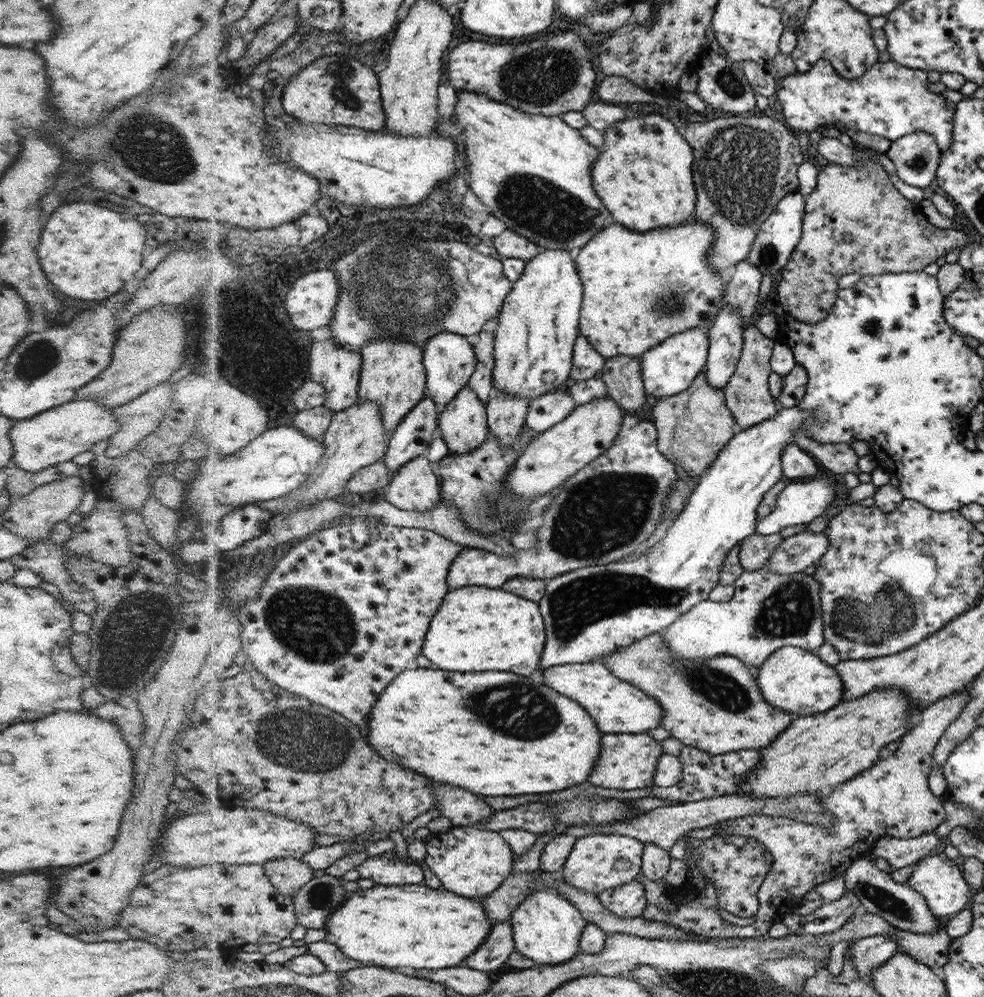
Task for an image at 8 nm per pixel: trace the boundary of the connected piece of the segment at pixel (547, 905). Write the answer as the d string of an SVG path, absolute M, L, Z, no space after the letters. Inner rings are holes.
M556 888L532 892L530 897L519 903L510 918L514 928L515 950L538 965L562 964L574 959L581 952L579 942L588 924L579 911L568 897L556 892Z

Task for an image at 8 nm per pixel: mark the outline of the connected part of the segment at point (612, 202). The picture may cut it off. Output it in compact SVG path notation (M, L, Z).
M647 114L616 122L604 131L604 144L600 150L602 152L591 173L596 192L600 192L600 196L604 196L604 204L612 208L611 222L622 224L634 232L648 232L654 228L674 228L690 221L694 204L698 203L698 193L694 192L695 184L690 178L692 150L688 150L687 138L678 134L670 120L662 118L662 115Z

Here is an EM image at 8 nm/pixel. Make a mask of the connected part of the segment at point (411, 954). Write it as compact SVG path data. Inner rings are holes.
M422 884L414 886L376 886L372 890L362 890L364 894L354 892L352 898L342 904L342 908L334 910L328 928L328 941L338 944L350 958L362 960L366 964L388 966L391 969L405 970L427 968L440 970L458 967L480 944L492 930L492 922L486 918L482 902L456 896L456 892L436 890Z

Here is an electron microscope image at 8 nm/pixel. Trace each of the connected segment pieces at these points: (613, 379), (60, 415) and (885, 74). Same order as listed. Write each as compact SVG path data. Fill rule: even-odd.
M618 355L606 358L602 380L612 400L622 405L628 413L644 406L646 393L640 362L633 356Z
M74 400L49 408L28 420L14 422L10 438L14 446L14 462L18 468L28 472L40 472L86 451L96 443L111 438L120 429L116 422L114 408L106 408L96 400Z
M818 60L810 71L797 72L778 79L777 91L772 101L780 104L785 122L798 134L801 132L808 134L818 128L826 128L826 126L842 131L844 128L848 130L848 126L850 126L852 130L875 135L877 138L881 137L891 142L911 135L912 132L928 132L936 138L940 148L944 148L944 152L950 148L954 139L956 104L944 96L928 90L926 71L908 68L892 60L876 62L864 71L861 77L852 79L840 76L831 61Z

